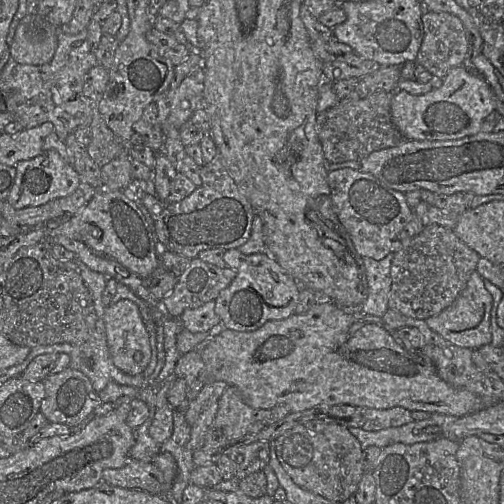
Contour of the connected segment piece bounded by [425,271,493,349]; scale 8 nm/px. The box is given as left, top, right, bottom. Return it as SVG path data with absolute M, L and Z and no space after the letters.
M474 271L466 287L456 300L439 314L426 319L429 328L452 344L469 349L479 349L491 344L491 310L493 305L492 295L484 286L482 276Z

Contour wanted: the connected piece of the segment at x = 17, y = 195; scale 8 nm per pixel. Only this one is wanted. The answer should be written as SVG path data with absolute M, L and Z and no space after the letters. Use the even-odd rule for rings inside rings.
M44 150L42 154L18 162L13 186L5 200L15 209L37 207L54 199L63 198L74 193L81 182L72 165L65 161L55 150Z

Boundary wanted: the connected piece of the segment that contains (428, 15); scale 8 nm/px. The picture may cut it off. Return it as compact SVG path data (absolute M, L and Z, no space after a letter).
M424 11L422 14L424 36L415 62L423 66L434 76L445 78L456 66L463 65L467 51L468 39L462 21L448 12Z

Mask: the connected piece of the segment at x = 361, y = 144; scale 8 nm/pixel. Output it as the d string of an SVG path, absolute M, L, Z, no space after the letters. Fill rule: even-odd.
M378 91L359 100L341 99L316 115L316 132L326 162L362 161L374 151L397 146L406 139L392 122L394 92Z

